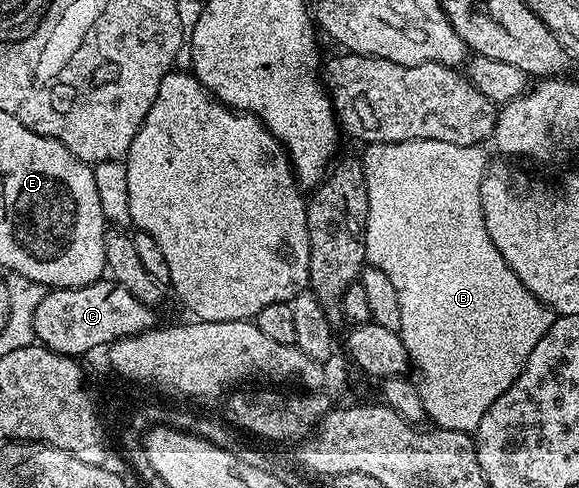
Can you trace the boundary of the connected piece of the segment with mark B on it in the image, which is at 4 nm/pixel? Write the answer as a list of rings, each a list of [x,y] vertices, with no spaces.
[[[419,139],[418,141],[404,141],[403,143],[379,143],[374,140],[366,147],[365,154],[359,157],[365,182],[367,183],[367,199],[369,200],[369,214],[367,215],[367,227],[365,228],[365,259],[372,268],[383,271],[387,279],[391,279],[395,286],[395,292],[399,294],[399,311],[401,312],[401,338],[409,352],[409,360],[412,368],[417,369],[421,376],[419,390],[422,406],[425,408],[425,416],[438,429],[450,429],[451,431],[463,431],[472,434],[479,427],[479,419],[487,415],[487,407],[519,379],[519,371],[527,363],[531,351],[535,351],[535,343],[547,335],[547,331],[553,326],[555,314],[549,306],[537,301],[511,267],[507,267],[507,259],[499,255],[495,243],[491,243],[491,235],[487,235],[487,223],[483,219],[483,207],[481,206],[481,184],[485,178],[487,160],[485,161],[485,149],[479,145],[456,145],[455,143],[443,143],[439,139]]]

